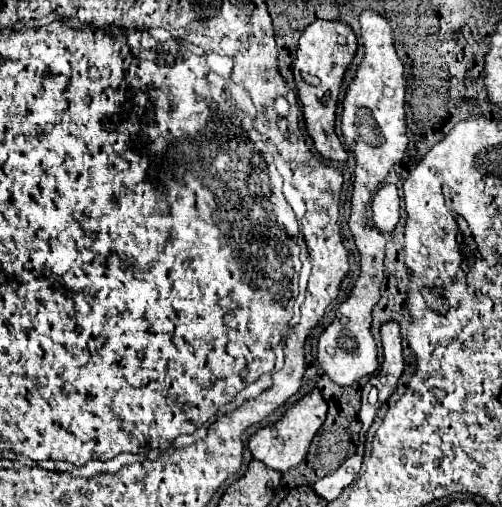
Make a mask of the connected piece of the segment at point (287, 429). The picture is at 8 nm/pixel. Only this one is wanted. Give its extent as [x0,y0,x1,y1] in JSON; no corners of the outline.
[248,390,326,472]

